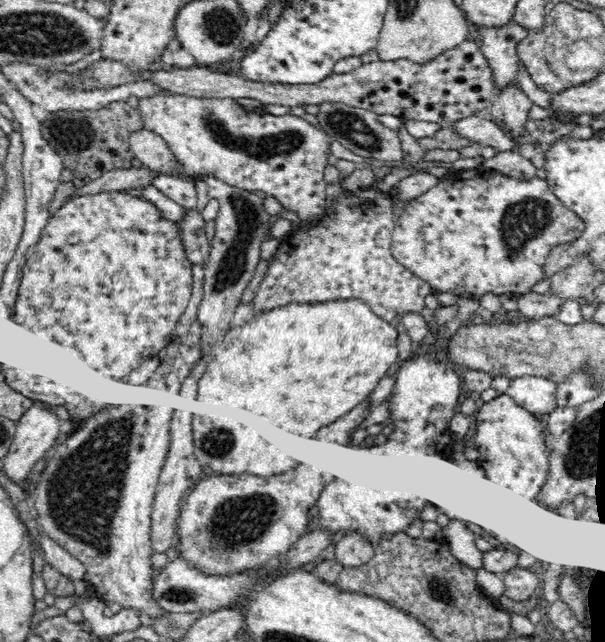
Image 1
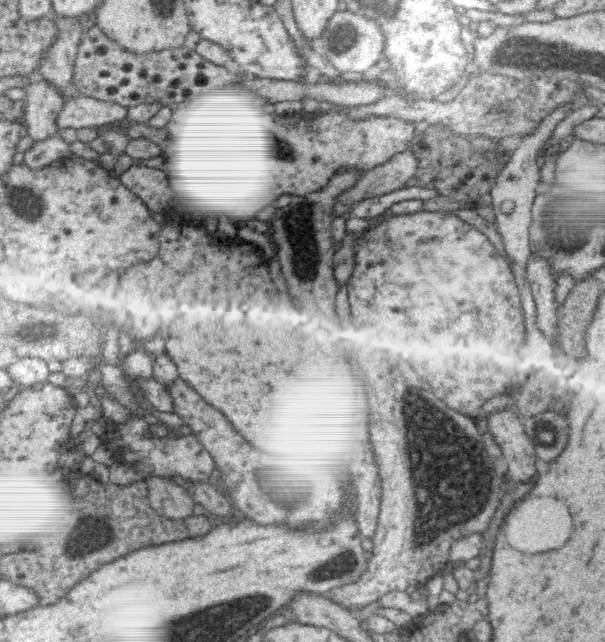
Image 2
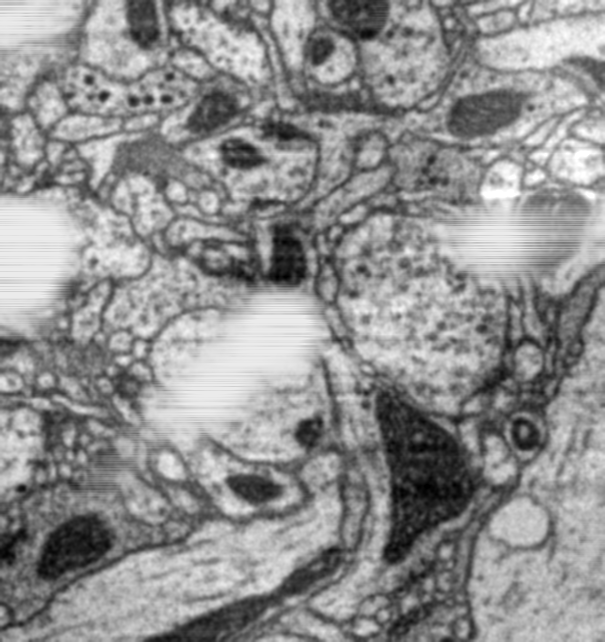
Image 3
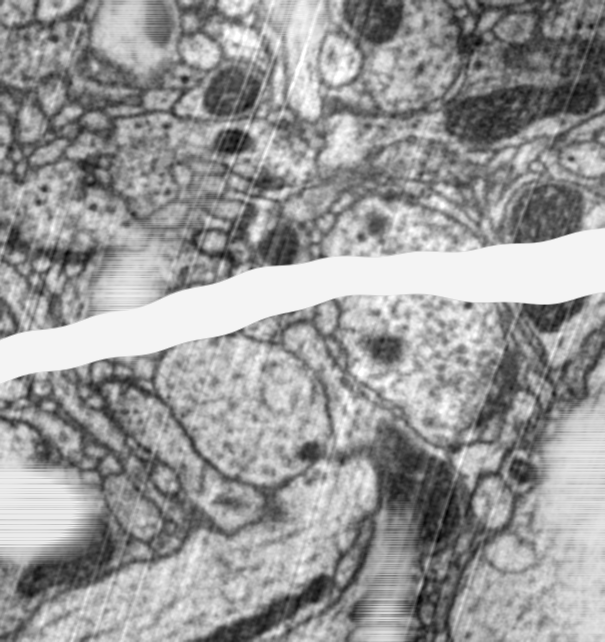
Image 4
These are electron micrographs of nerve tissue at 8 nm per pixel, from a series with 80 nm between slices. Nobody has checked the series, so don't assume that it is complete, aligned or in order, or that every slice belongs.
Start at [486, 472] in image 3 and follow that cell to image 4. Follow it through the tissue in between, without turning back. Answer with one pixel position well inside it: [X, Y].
[493, 503]

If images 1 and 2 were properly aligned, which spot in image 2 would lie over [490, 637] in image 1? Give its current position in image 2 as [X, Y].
[33, 582]

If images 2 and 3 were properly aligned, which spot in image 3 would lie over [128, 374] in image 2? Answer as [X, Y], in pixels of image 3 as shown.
[103, 388]

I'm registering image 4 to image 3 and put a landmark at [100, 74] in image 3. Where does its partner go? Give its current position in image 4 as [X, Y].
[110, 53]

